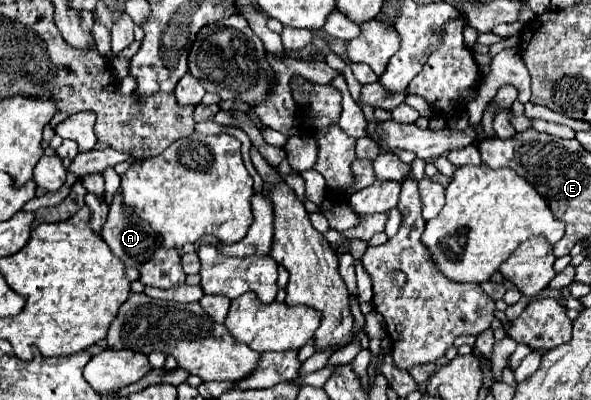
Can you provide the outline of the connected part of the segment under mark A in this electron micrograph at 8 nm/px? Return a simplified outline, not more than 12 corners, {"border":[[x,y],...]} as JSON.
{"border":[[122,190],[108,204],[102,240],[144,286],[186,282],[176,248],[158,234]]}

